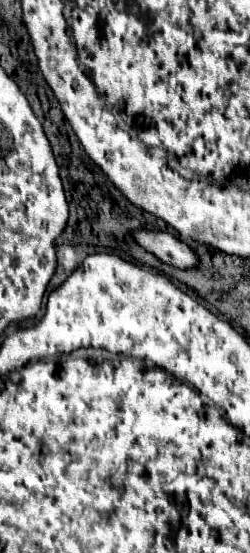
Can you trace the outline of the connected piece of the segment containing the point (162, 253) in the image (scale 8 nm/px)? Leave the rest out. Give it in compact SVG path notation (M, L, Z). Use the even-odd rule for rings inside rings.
M140 230L134 232L134 238L144 250L160 258L164 264L170 264L174 268L184 268L184 270L188 270L190 266L198 266L198 256L194 254L194 250L168 232Z

